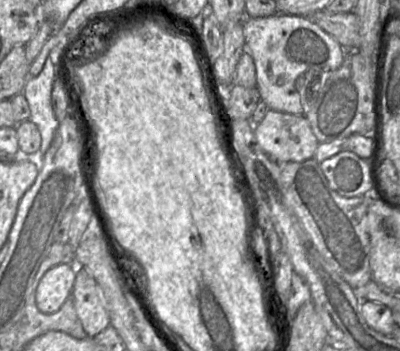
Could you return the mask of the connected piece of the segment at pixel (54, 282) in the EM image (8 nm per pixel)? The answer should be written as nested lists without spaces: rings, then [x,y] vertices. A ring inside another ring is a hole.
[[[59,264],[49,269],[36,289],[36,304],[44,314],[57,312],[71,296],[76,278],[76,264]]]

